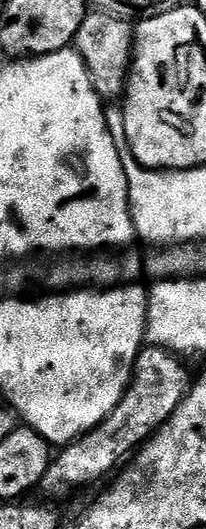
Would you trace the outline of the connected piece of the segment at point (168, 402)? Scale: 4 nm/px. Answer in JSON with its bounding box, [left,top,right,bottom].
[39,349,190,499]

